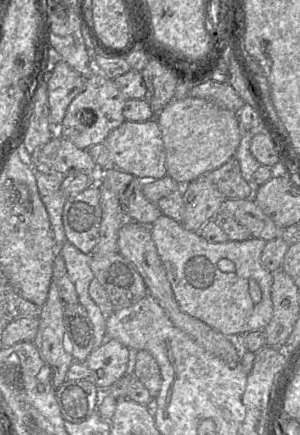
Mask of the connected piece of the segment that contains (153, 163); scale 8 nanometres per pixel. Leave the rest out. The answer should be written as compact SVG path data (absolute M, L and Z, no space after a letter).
M156 115L146 122L125 121L108 135L104 144L114 159L116 169L140 181L156 181L168 175L165 147Z

